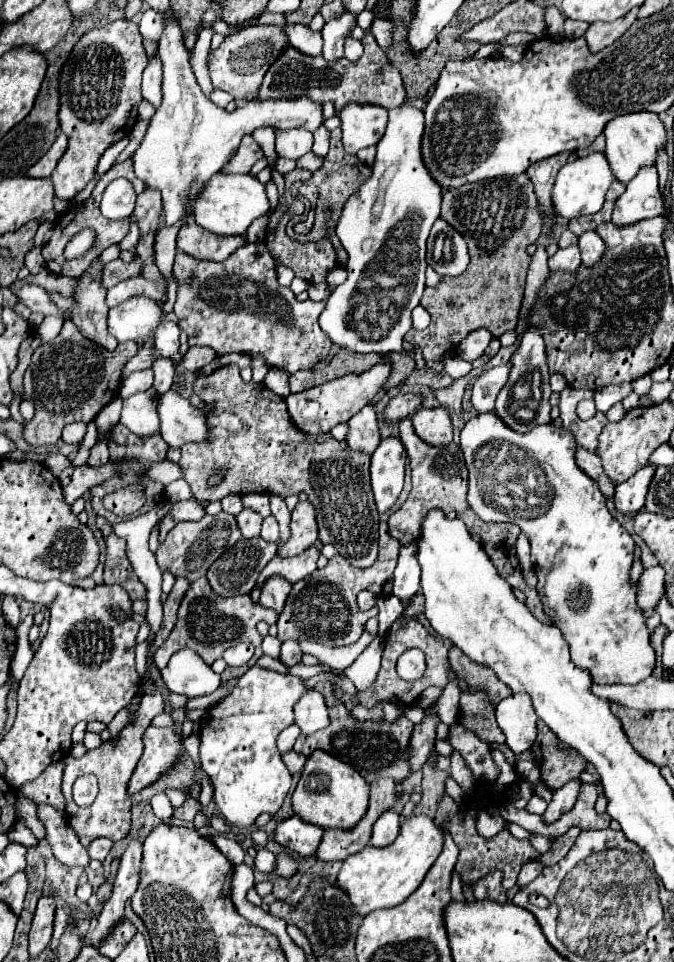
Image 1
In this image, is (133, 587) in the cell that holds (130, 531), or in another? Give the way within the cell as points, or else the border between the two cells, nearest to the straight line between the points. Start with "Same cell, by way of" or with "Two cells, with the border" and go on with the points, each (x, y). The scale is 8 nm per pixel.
Two cells, with the border (111, 523), (114, 534), (126, 541), (126, 556), (137, 579), (142, 581), (143, 587), (146, 589), (145, 598)

